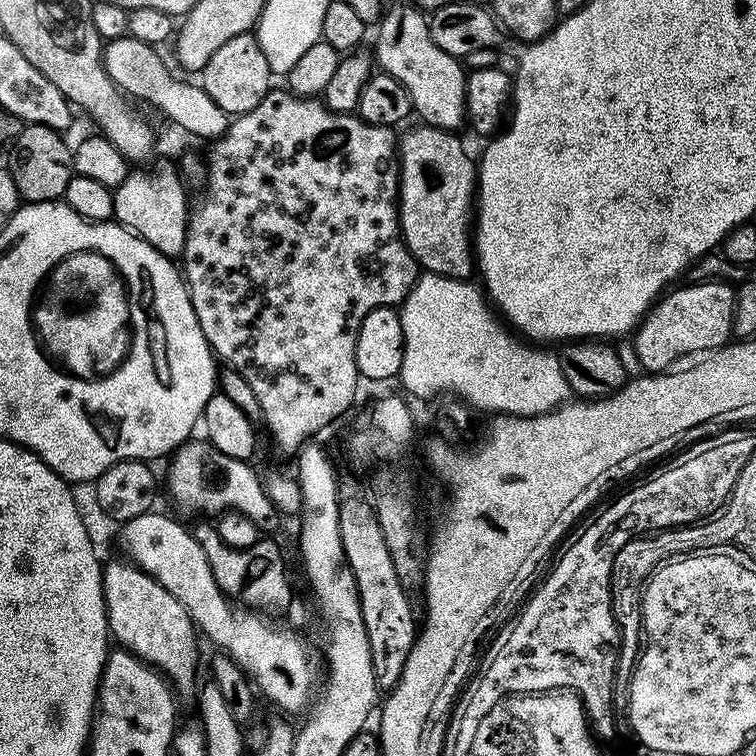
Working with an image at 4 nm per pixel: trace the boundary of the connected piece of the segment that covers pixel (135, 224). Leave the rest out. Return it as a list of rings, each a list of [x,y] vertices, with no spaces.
[[[131,171],[113,191],[112,198],[115,221],[169,258],[179,257],[183,253],[190,215],[190,206],[186,204],[186,194],[180,182],[181,177],[174,174],[164,176]]]

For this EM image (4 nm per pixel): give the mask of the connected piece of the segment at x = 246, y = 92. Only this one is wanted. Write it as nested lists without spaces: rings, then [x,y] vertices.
[[[253,33],[230,38],[212,54],[200,72],[200,85],[204,92],[229,116],[249,112],[258,106],[273,87],[272,80],[274,74],[270,70],[270,62],[266,62],[266,54],[262,54],[262,46]]]

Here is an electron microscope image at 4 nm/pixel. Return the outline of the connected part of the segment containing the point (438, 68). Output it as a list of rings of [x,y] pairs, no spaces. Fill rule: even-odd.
[[[412,2],[392,4],[389,8],[387,5],[374,31],[379,71],[392,76],[405,88],[411,111],[420,115],[425,125],[445,130],[459,129],[459,124],[465,123],[466,68],[457,57],[435,45],[429,28],[429,17]]]

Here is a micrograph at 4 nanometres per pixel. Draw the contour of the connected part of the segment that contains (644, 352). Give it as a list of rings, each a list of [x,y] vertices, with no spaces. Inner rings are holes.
[[[721,279],[691,283],[661,295],[636,329],[634,343],[645,373],[663,374],[675,365],[675,360],[715,352],[733,339],[737,289]]]

